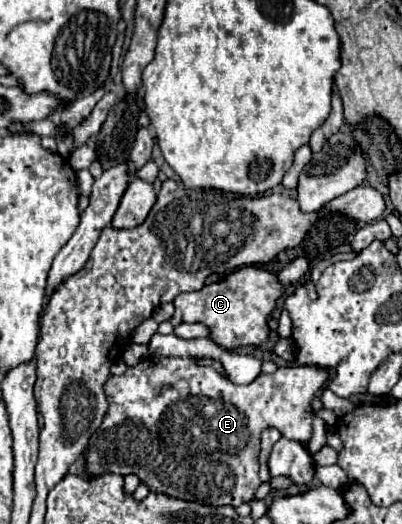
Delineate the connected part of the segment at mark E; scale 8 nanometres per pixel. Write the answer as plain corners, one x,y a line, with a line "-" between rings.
149,356
149,358
141,360
135,366
129,366
125,370
125,374
117,376
117,382
111,384
111,388
107,384
103,386
107,402
109,402
109,410
107,410
107,414
103,418
103,424
89,438
89,444
87,444
87,450
85,450
85,468
87,468
87,474
89,476
99,476
99,474
109,474
109,472
121,474
121,476
135,474
155,494
167,494
167,496
173,496
173,498
179,498
179,500
185,500
185,502
203,502
207,506
233,506
233,508
237,508
243,502
253,500
253,494
255,494
255,490
261,484
261,480
259,480
259,460
257,460
261,432
265,428
273,426
285,438
291,438
291,440
297,440
297,442
305,444
311,438
311,414
313,414
311,398
323,388
323,384
327,382
327,378
329,378
329,372
323,370
323,368
315,368
315,366
295,366
295,368
291,368
291,366
285,366
285,368
277,368
273,374
261,372
247,386
237,386
231,380
227,380
223,374
219,374
215,368
199,364
197,358
161,358
161,356

